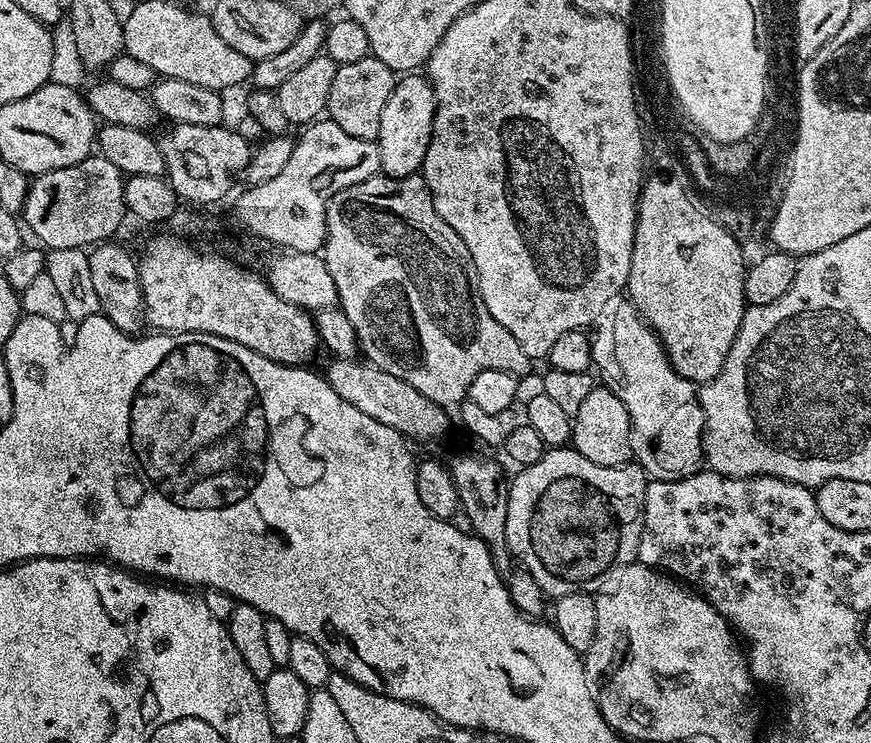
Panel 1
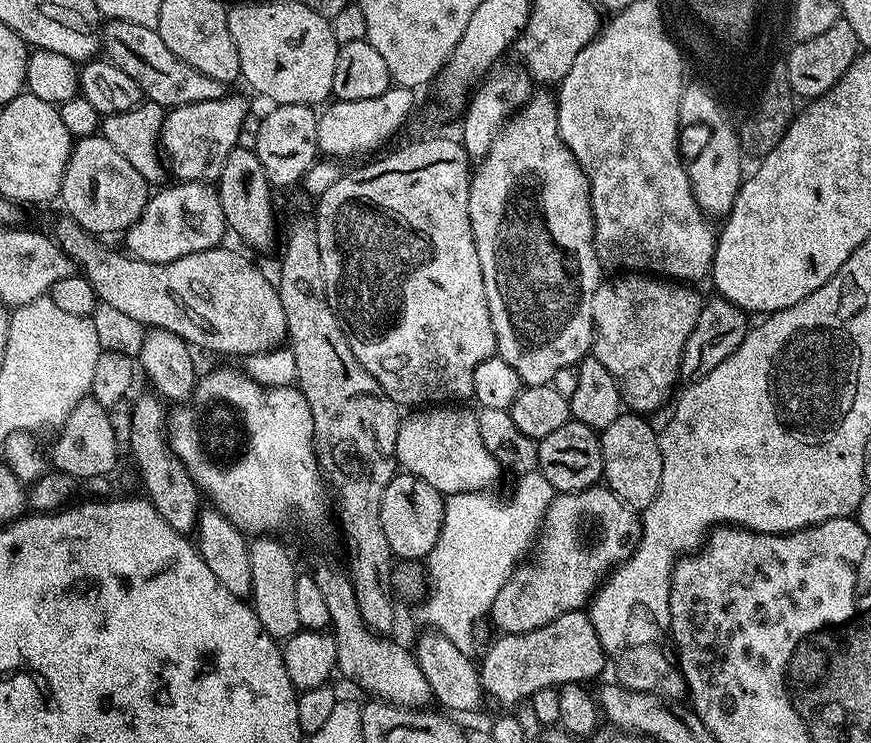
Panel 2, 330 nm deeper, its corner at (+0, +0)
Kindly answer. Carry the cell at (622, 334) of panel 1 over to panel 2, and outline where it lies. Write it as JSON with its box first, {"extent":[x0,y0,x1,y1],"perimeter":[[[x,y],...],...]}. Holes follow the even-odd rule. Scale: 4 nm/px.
{"extent":[592,270,704,414],"perimeter":[[[635,270],[627,274],[616,274],[613,280],[605,279],[594,294],[592,322],[594,325],[594,355],[614,374],[627,407],[637,414],[649,414],[668,400],[672,387],[678,384],[680,357],[684,355],[686,338],[698,322],[704,300],[695,292],[695,287],[684,282],[673,282],[668,278],[657,278],[652,274],[641,274]]]}

